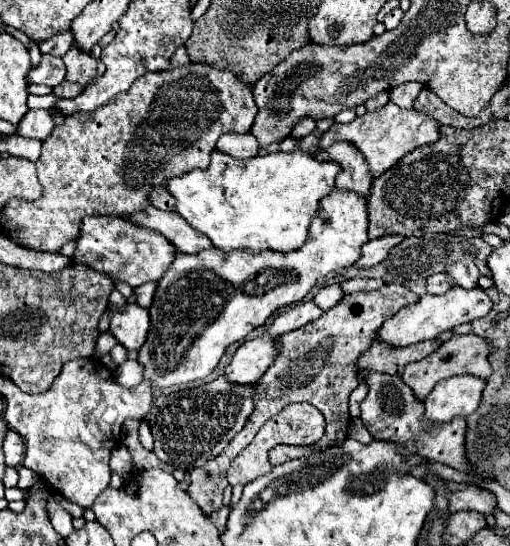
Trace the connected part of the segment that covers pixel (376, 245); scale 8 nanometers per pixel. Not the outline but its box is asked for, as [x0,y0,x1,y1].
[355,236,401,268]

